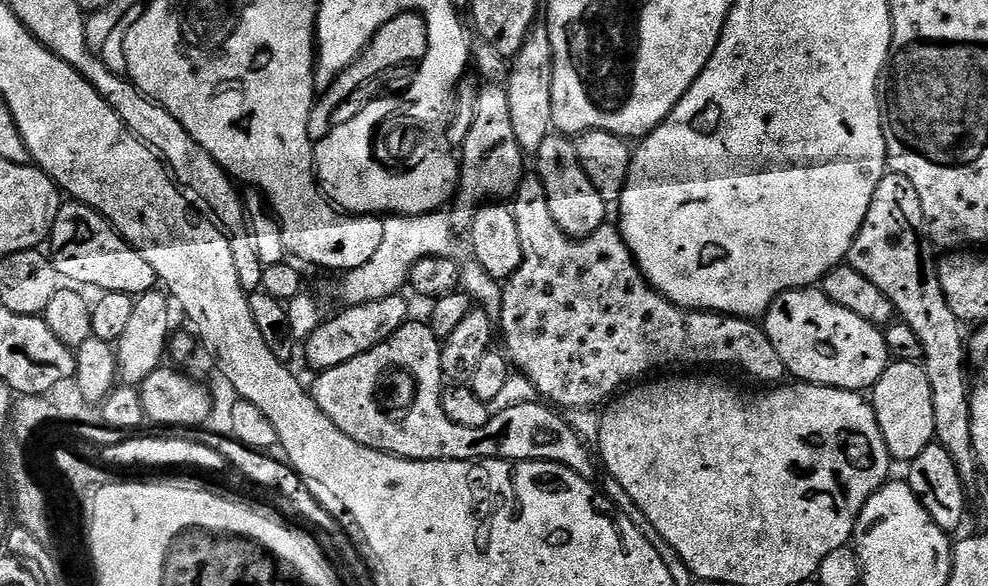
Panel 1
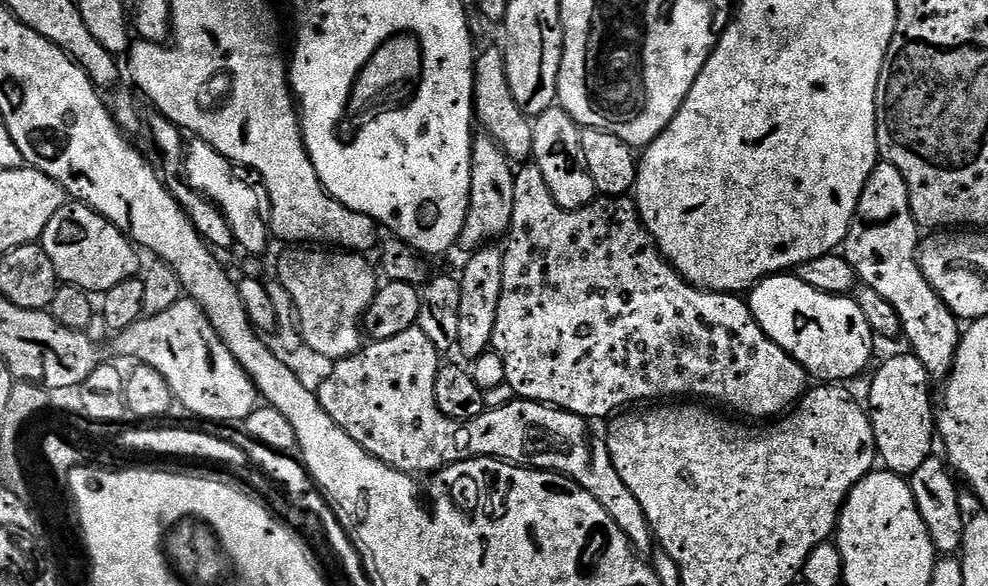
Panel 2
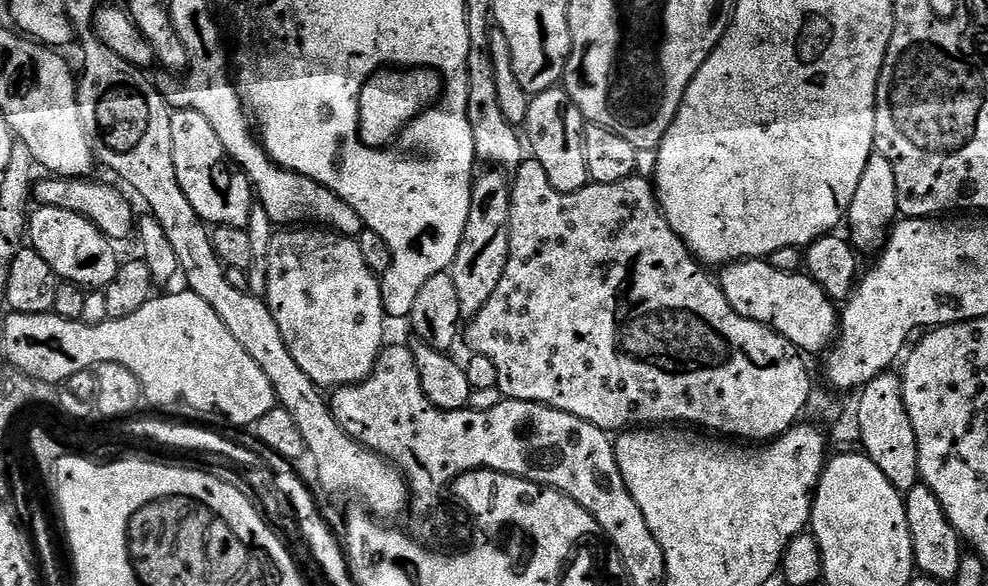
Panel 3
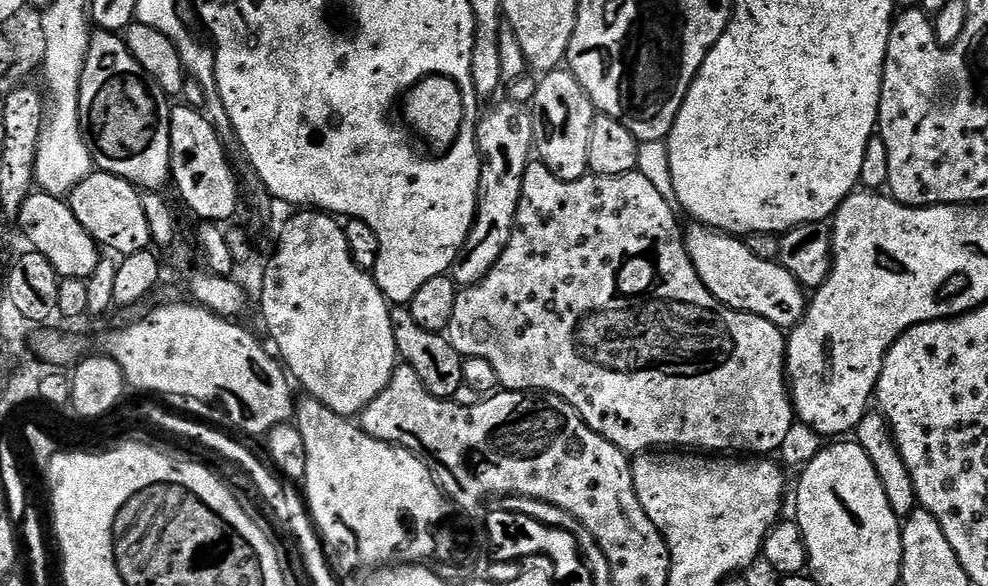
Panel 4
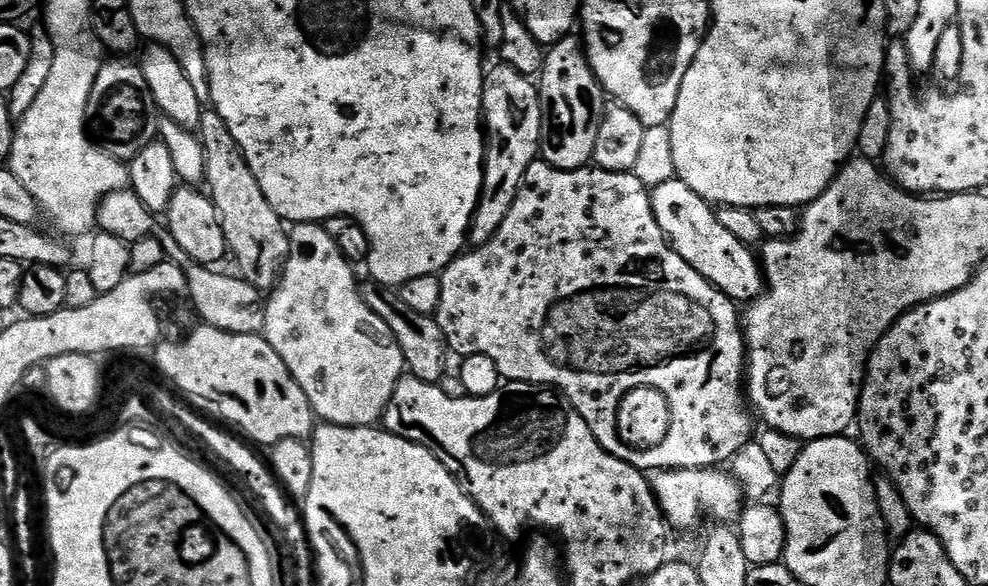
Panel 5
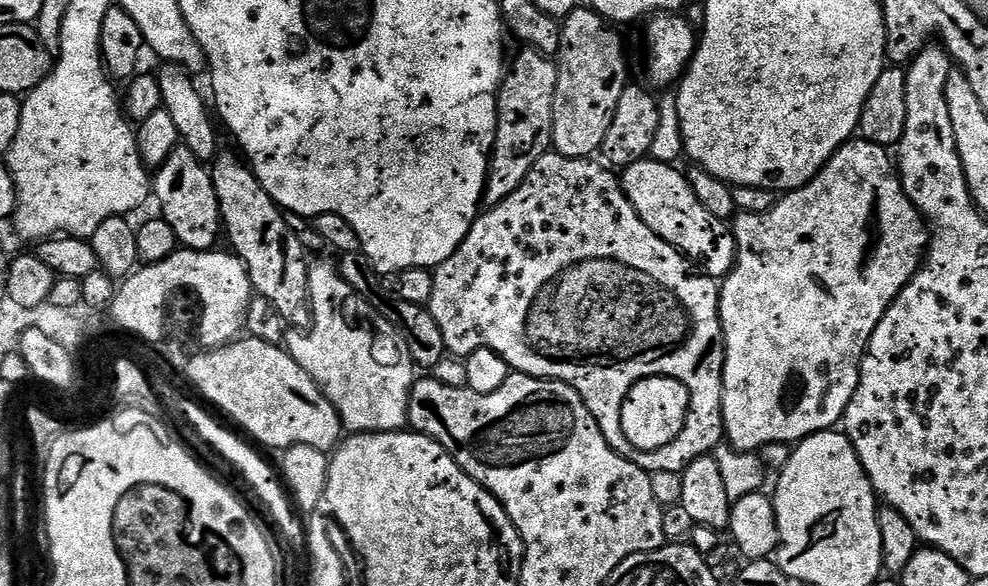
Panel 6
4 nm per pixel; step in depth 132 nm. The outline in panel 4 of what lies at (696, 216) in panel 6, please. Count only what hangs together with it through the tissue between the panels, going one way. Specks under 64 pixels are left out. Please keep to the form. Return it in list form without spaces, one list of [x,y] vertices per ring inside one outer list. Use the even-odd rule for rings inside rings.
[[[689,223],[686,228],[686,243],[690,262],[698,270],[698,278],[728,308],[736,312],[749,312],[774,322],[782,330],[791,330],[806,311],[806,292],[800,283],[779,262],[763,260],[750,254],[747,243],[727,232],[708,228],[705,224]]]

